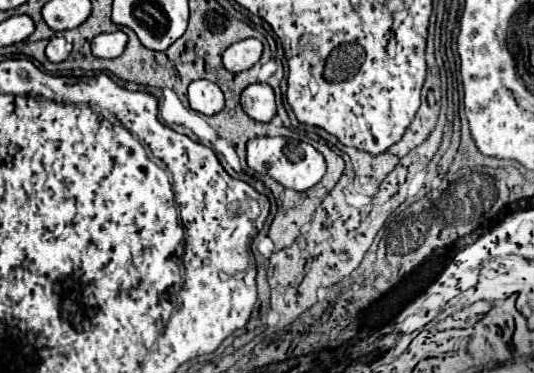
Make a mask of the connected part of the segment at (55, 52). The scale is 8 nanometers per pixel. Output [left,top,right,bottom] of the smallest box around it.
[47,35,71,63]

